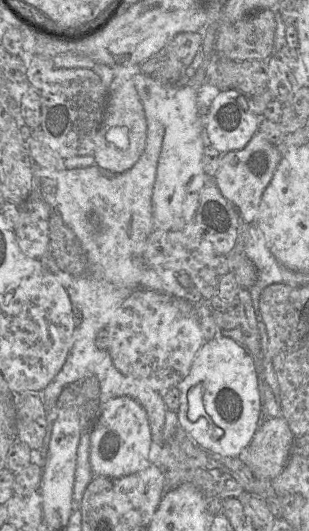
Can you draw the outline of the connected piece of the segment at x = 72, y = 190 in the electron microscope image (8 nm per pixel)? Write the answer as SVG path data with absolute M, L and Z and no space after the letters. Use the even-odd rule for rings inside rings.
M137 73L132 77L133 83L135 85L135 88L137 90L137 93L140 97L140 100L143 105L144 113L145 113L145 118L146 118L146 123L147 123L147 135L146 135L146 145L145 149L139 158L139 160L134 164L132 168L129 170L120 173L120 174L115 174L113 176L107 176L105 174L106 170L101 170L96 162L94 157L91 155L85 155L85 156L74 156L74 157L69 157L65 158L63 160L63 167L65 168L64 170L61 169L52 169L52 168L43 168L43 167L35 167L34 164L32 164L32 180L35 185L35 189L38 189L45 200L45 202L50 206L51 209L51 214L50 214L50 219L49 219L49 243L48 243L48 250L47 252L39 258L41 261L42 265L46 270L51 272L61 283L61 285L65 288L67 291L70 301L72 303L73 309L76 309L81 312L82 314L82 323L75 328L73 332L73 339L72 339L72 344L71 348L69 350L68 356L66 358L66 361L64 365L62 366L61 370L58 372L58 374L53 378L53 380L48 384L48 386L41 392L42 398L44 400L45 404L45 409L46 409L46 420L47 420L47 429L46 429L46 436L43 440L43 447L41 450L45 454L46 448L48 446L50 437L51 437L51 432L52 432L52 426L53 422L56 420L59 412L59 407L57 406L57 399L59 395L61 394L62 390L69 384L75 382L75 381L81 381L84 377L87 375L96 375L99 379L100 383L100 402L101 402L101 407L104 405L109 399L114 398L114 397L119 397L119 396L128 396L131 397L132 399L136 400L146 411L151 432L152 432L152 442L158 442L158 444L164 444L165 439L163 436L163 428L164 428L164 423L165 423L165 415L167 412L166 405L163 400L163 395L158 392L153 390L151 387L143 383L142 381L138 379L134 379L131 377L127 377L123 375L113 364L113 361L108 353L108 351L105 350L100 350L97 348L95 344L95 339L98 334L98 332L101 329L104 329L106 325L108 324L110 318L114 314L114 312L121 306L121 304L127 299L133 290L136 289L142 289L142 288L149 288L153 289L156 291L163 291L165 293L168 293L176 298L186 298L186 288L180 285L180 283L177 280L177 274L168 269L160 269L160 268L155 268L151 266L144 257L144 251L146 249L147 241L152 233L152 231L155 228L155 223L153 219L153 206L152 206L152 192L153 192L153 187L156 179L156 172L157 172L157 166L159 162L159 157L162 149L162 142L164 138L164 133L166 126L168 124L168 115L169 115L169 92L168 88L173 87L173 86L168 86L166 84L160 83L158 80L155 78L146 75L144 73ZM78 242L83 250L85 251L87 257L86 259L80 259L80 254L76 252L74 248L74 243Z

